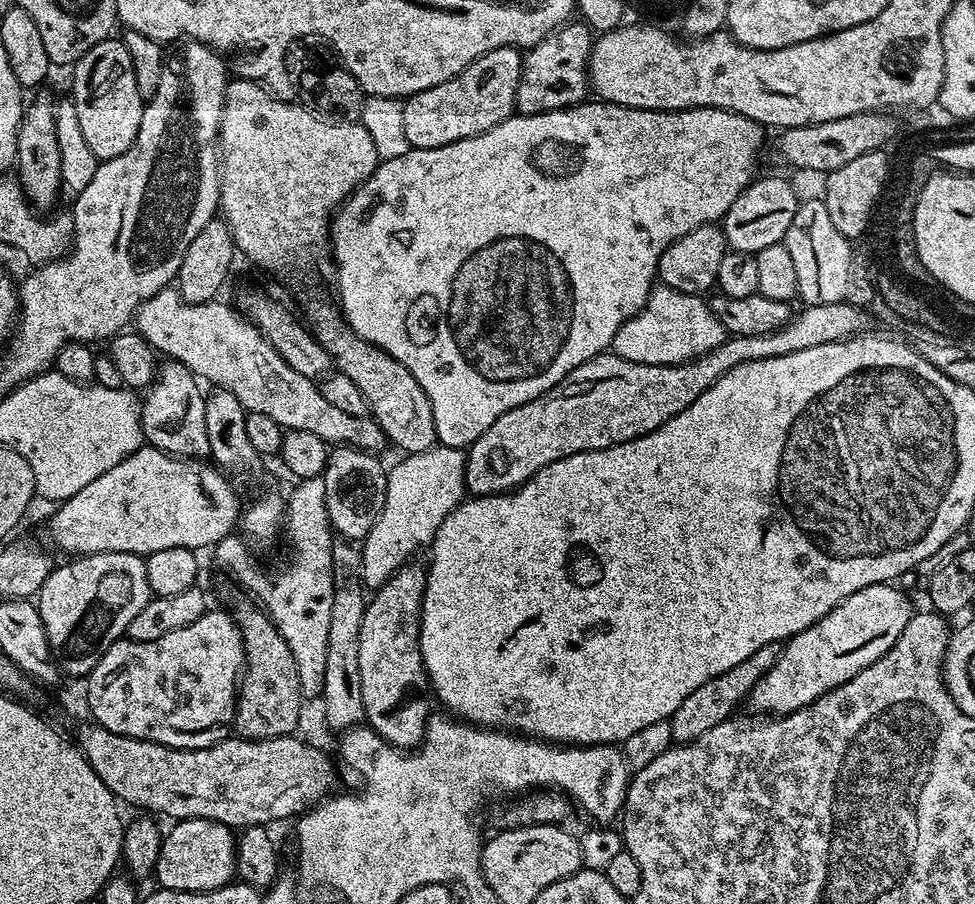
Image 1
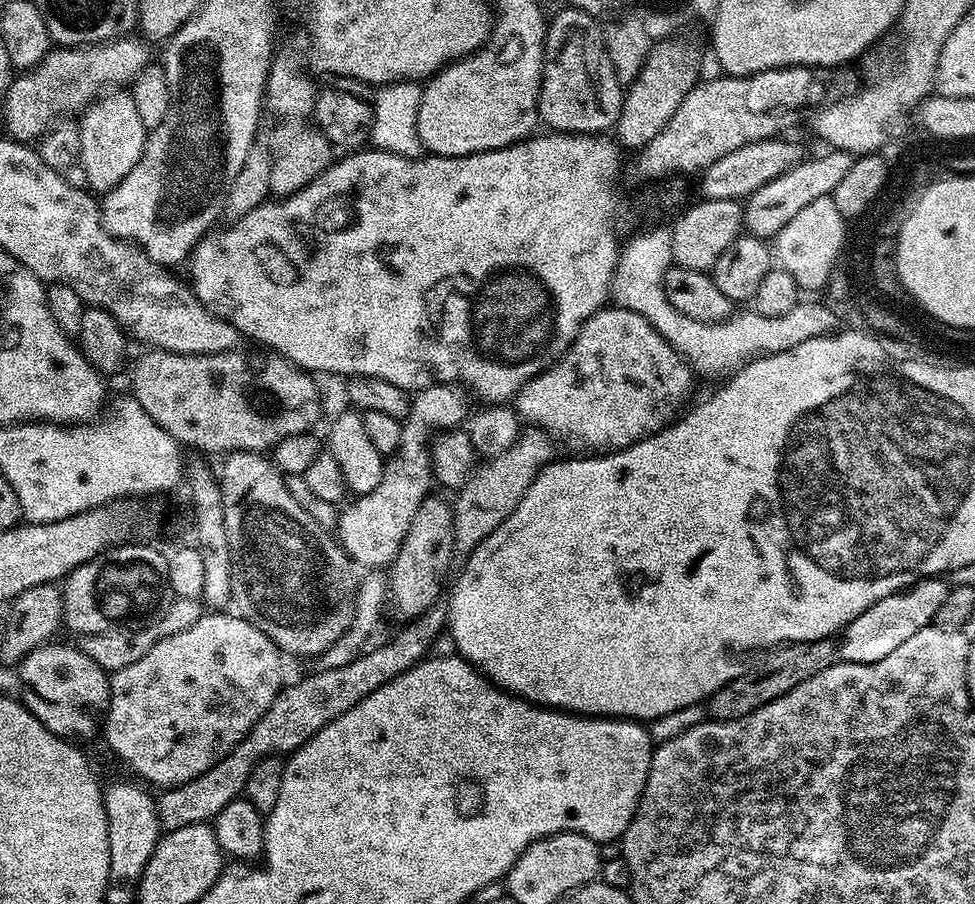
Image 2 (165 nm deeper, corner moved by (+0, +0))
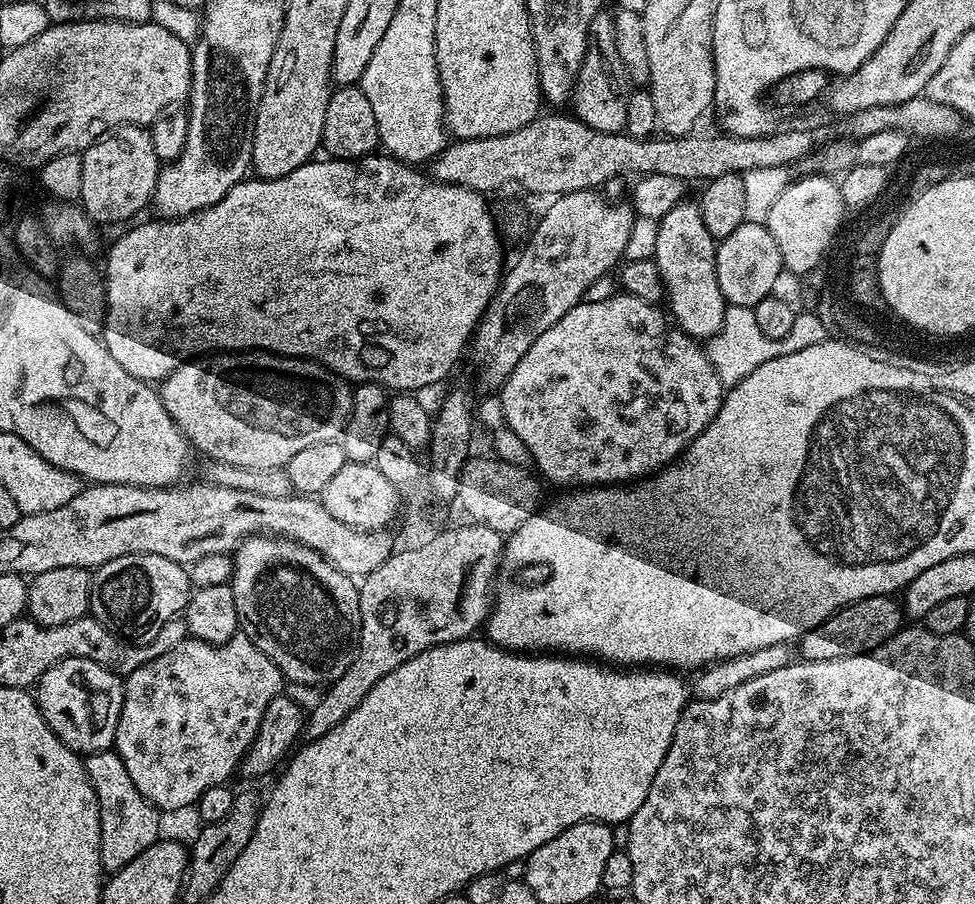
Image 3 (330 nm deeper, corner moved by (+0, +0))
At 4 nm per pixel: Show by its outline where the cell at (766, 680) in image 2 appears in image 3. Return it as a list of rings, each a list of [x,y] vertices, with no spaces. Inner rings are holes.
[[[895,595],[871,596],[855,600],[853,604],[839,608],[817,628],[809,628],[803,636],[799,637],[799,659],[810,662],[830,662],[830,658],[850,658],[863,652],[873,652],[887,642],[895,632],[899,632],[905,620],[906,613],[901,601]]]

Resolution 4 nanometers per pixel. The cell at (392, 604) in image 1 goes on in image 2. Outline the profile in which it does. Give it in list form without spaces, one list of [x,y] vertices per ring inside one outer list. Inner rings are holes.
[[[430,494],[422,506],[418,506],[414,522],[410,522],[410,530],[406,530],[406,538],[402,538],[402,546],[386,572],[390,608],[392,606],[401,616],[401,621],[415,620],[435,600],[441,599],[450,576],[454,542],[452,505],[448,500],[439,500],[436,494]]]

